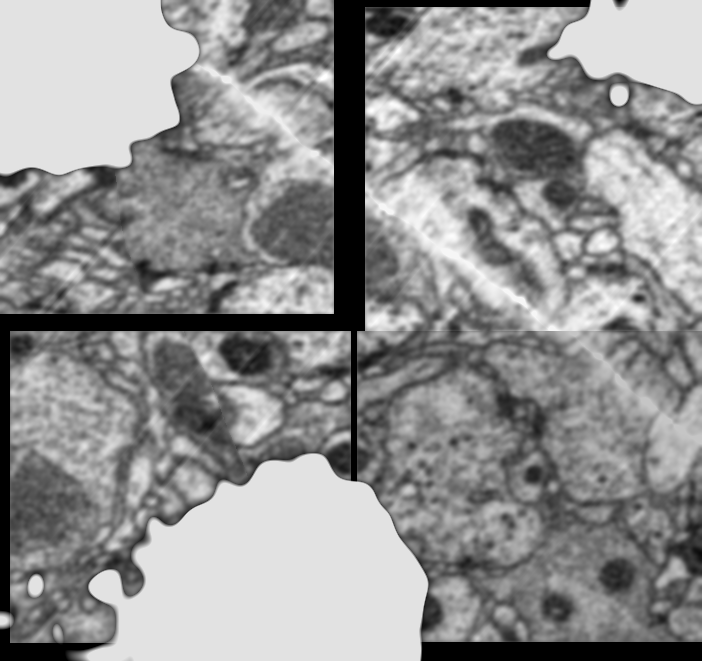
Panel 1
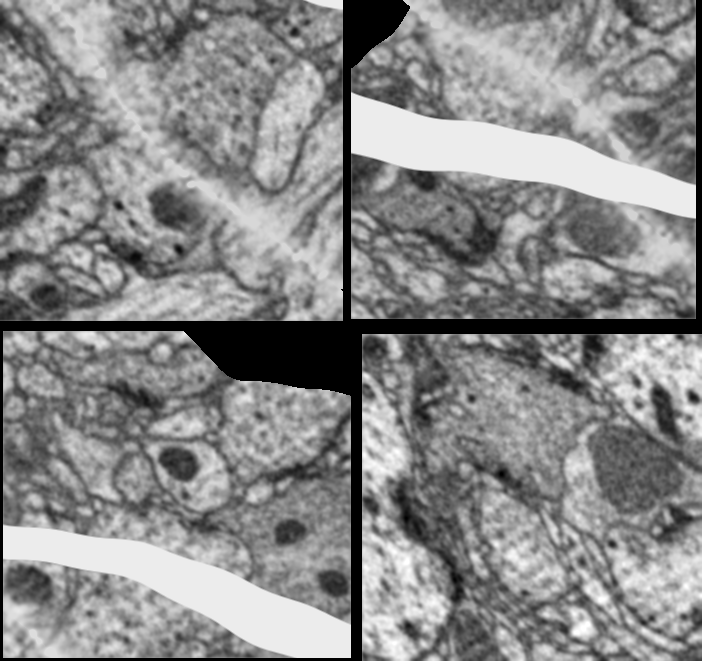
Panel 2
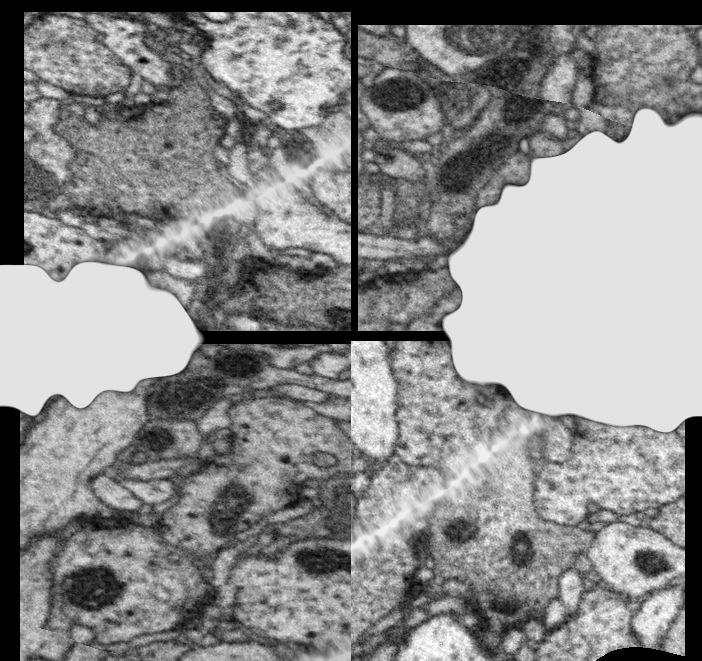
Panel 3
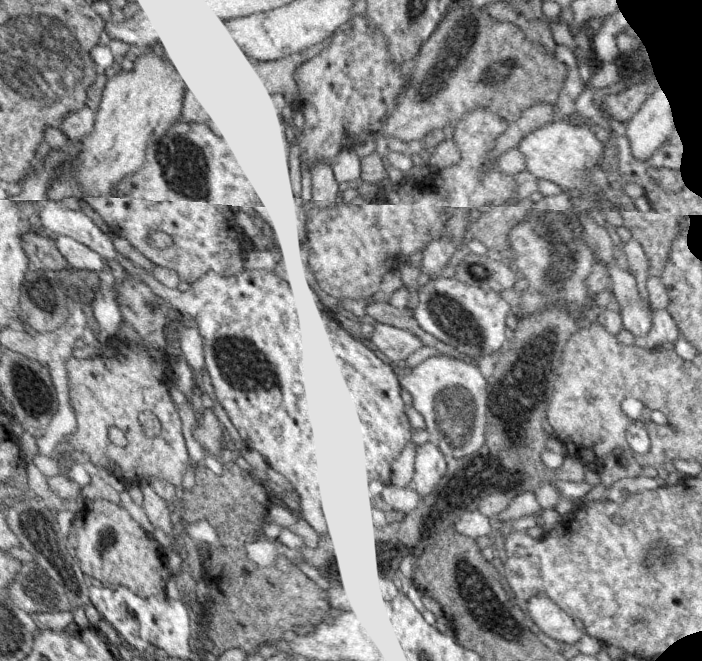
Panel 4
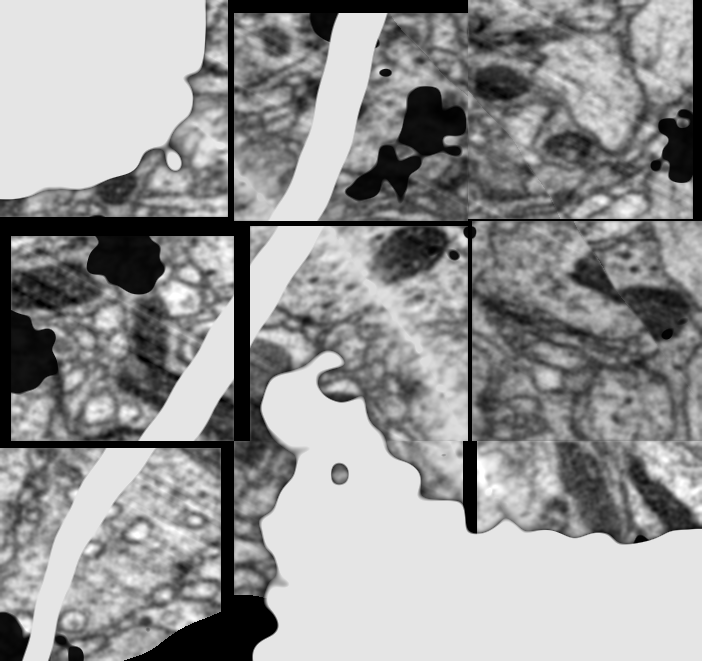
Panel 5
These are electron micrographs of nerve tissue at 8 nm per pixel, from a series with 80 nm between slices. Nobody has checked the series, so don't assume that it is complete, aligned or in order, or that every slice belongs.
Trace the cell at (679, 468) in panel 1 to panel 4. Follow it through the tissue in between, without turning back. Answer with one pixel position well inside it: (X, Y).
(283, 33)

